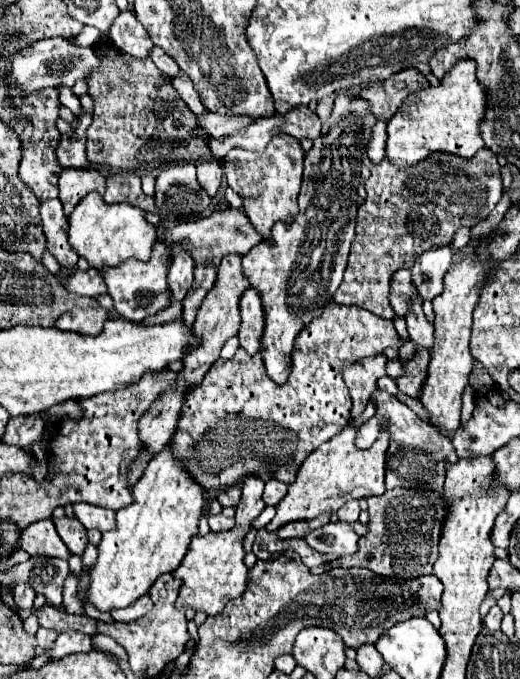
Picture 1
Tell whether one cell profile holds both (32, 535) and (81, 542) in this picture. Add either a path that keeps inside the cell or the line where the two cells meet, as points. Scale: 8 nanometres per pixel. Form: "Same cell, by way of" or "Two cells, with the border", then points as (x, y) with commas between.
Two cells, with the border (52, 518), (57, 529), (57, 534), (59, 534), (61, 540), (66, 544), (66, 549), (69, 549), (70, 553), (72, 553)

